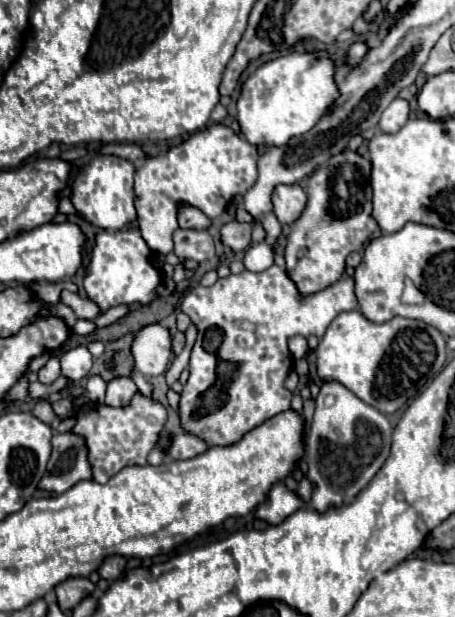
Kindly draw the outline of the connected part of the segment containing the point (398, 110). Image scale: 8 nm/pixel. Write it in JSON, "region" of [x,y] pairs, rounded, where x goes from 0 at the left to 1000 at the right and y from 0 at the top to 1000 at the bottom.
{"region":[[[881,157],[864,160],[859,170],[842,180],[837,186],[837,196],[833,196],[833,206],[846,212],[846,216],[868,216],[877,212],[890,199],[899,196],[899,167]]]}

